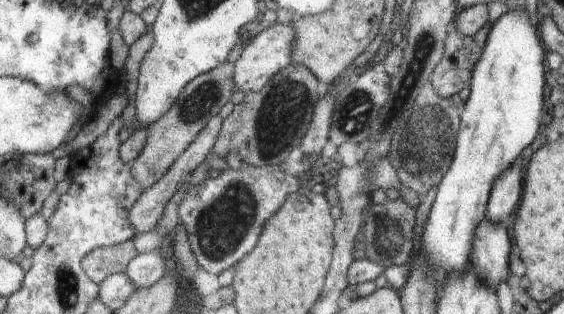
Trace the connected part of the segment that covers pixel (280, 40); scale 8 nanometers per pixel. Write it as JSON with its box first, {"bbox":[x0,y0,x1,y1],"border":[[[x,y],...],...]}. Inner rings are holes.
{"bbox":[234,24,295,93],"border":[[[272,24],[271,27],[247,39],[246,44],[238,51],[235,63],[234,81],[236,90],[245,93],[257,93],[272,76],[293,62],[292,45],[295,40],[295,29],[290,24]]]}

